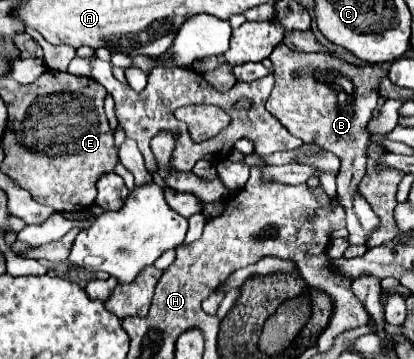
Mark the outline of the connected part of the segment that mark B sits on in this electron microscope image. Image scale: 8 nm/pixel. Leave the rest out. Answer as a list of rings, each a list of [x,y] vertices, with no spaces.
[[[278,44],[270,54],[274,88],[266,100],[266,110],[276,116],[294,136],[306,144],[318,144],[328,152],[334,152],[342,160],[342,174],[338,182],[338,204],[346,212],[348,244],[364,244],[366,232],[376,228],[378,220],[372,208],[356,194],[358,180],[366,170],[366,150],[370,136],[366,134],[366,122],[378,104],[376,86],[386,70],[376,66],[352,66],[338,56],[326,56],[316,52],[294,52],[286,44]]]

